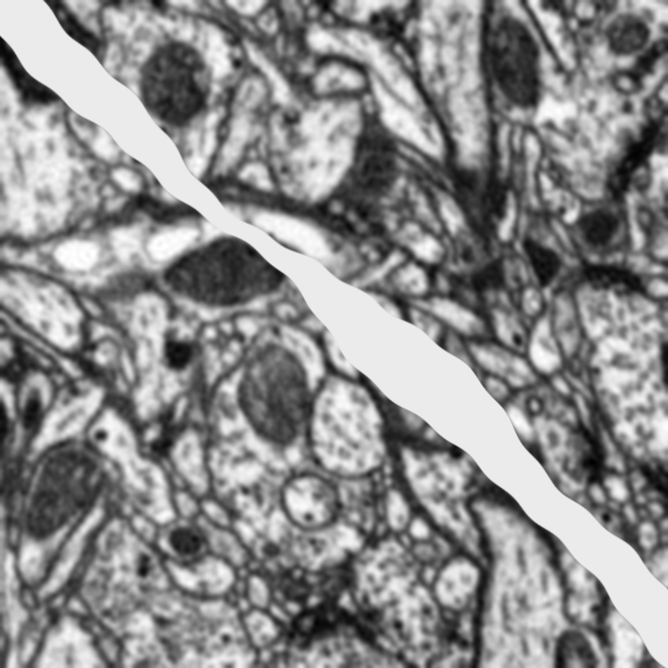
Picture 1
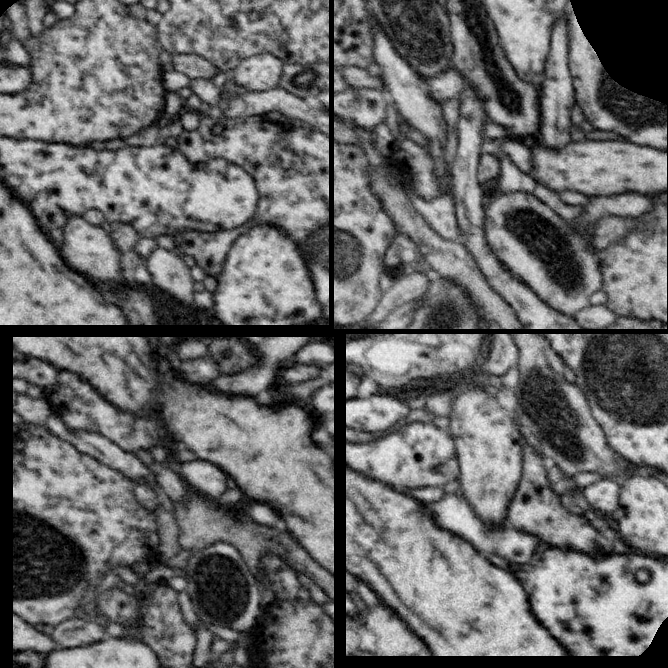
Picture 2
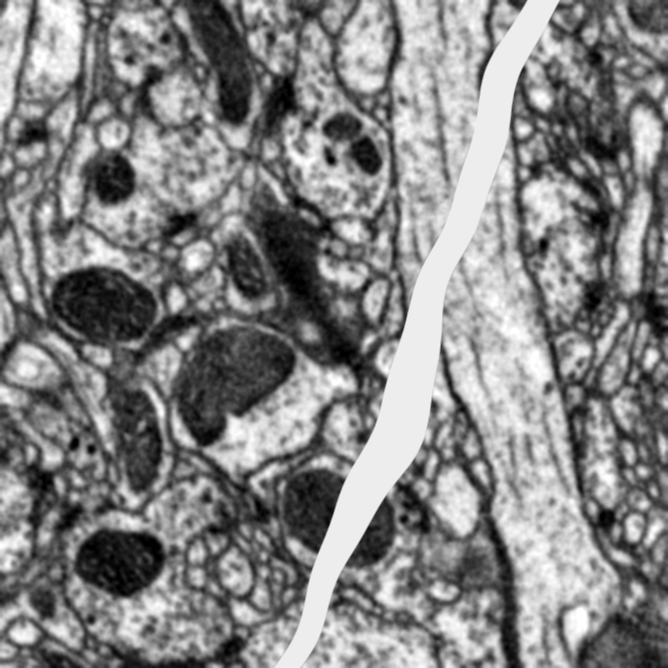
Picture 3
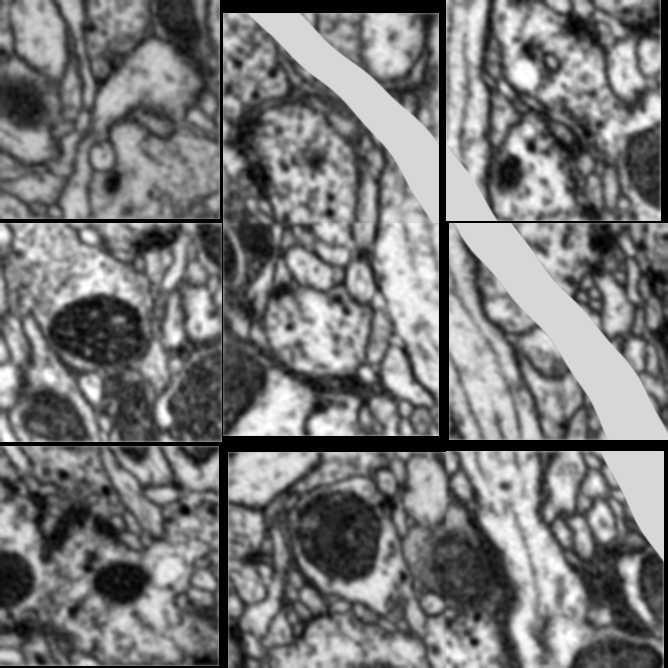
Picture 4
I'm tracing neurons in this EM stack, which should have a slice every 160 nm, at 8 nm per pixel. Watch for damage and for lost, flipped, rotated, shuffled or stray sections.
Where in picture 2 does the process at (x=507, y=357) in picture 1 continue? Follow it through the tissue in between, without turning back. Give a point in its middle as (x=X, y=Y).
(x=264, y=289)

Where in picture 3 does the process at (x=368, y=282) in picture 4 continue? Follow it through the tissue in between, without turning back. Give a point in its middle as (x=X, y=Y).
(x=374, y=296)

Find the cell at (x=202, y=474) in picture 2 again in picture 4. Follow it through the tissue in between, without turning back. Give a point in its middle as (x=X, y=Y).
(x=545, y=349)

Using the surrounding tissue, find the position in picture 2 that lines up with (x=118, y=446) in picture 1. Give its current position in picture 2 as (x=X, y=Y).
(x=414, y=110)

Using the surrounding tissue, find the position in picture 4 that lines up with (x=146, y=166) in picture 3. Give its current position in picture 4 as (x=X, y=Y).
(x=136, y=187)

